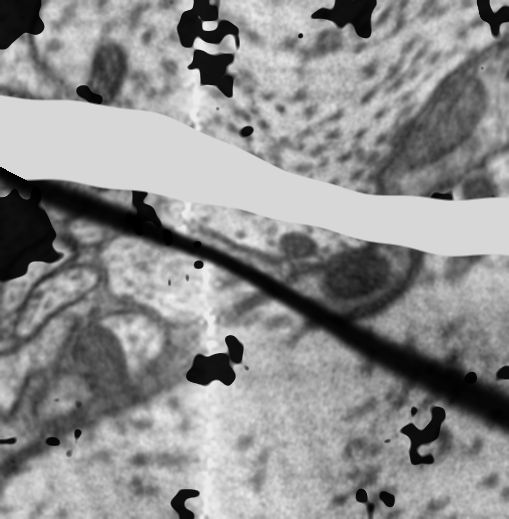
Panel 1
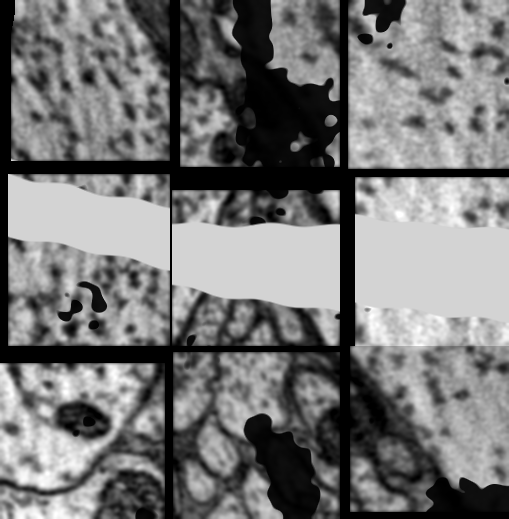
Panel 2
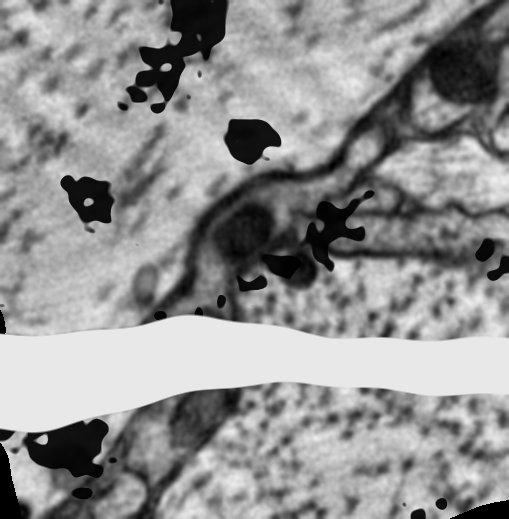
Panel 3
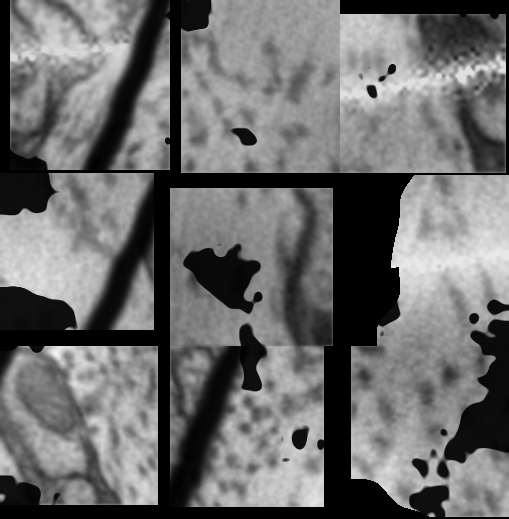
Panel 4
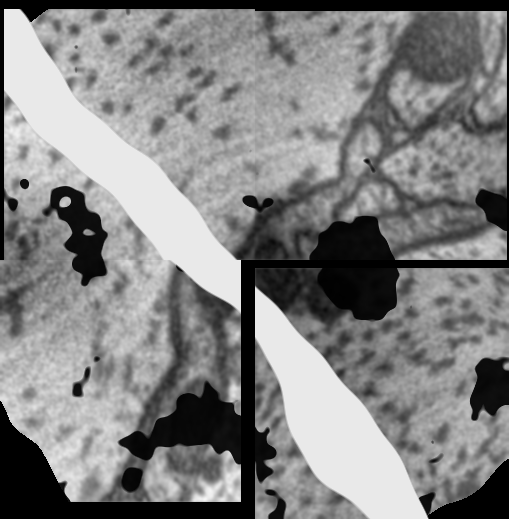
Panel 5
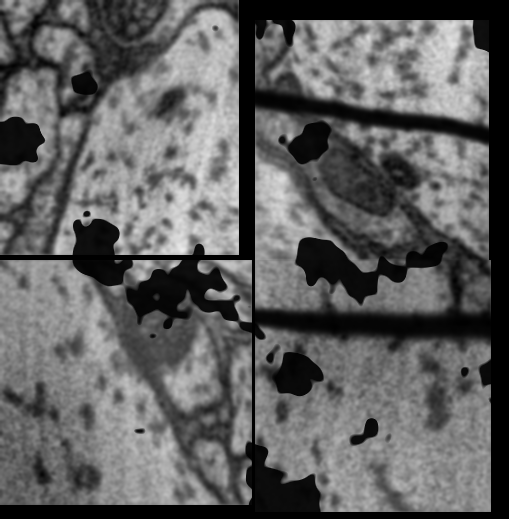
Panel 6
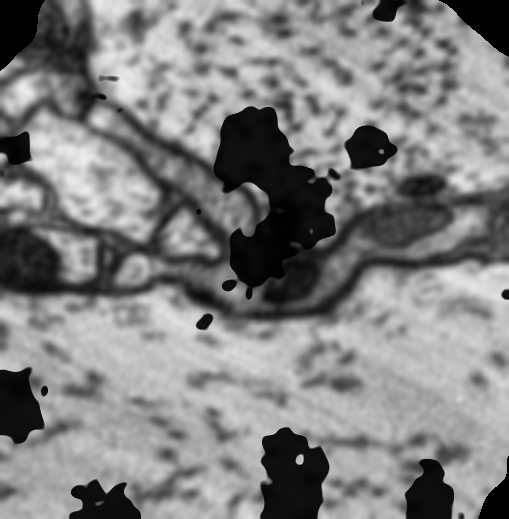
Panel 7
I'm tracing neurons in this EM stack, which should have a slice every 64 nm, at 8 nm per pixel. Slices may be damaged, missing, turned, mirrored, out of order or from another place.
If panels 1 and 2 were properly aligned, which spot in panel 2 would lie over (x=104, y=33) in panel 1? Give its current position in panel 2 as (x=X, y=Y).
(x=43, y=422)

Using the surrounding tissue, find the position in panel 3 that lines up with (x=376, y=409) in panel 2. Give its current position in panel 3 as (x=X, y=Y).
(x=443, y=58)

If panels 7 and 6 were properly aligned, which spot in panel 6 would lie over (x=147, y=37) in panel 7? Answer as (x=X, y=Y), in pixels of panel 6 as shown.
(x=152, y=123)

